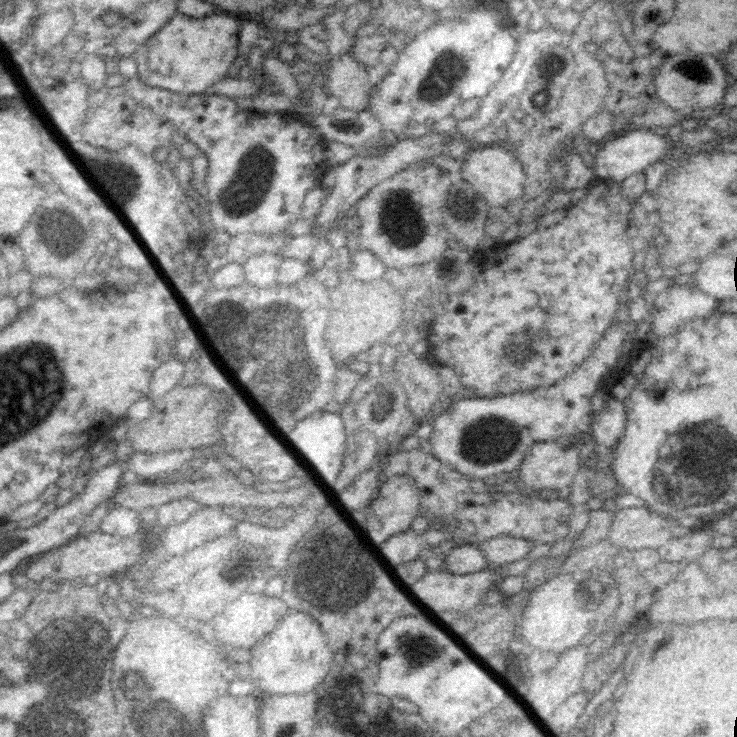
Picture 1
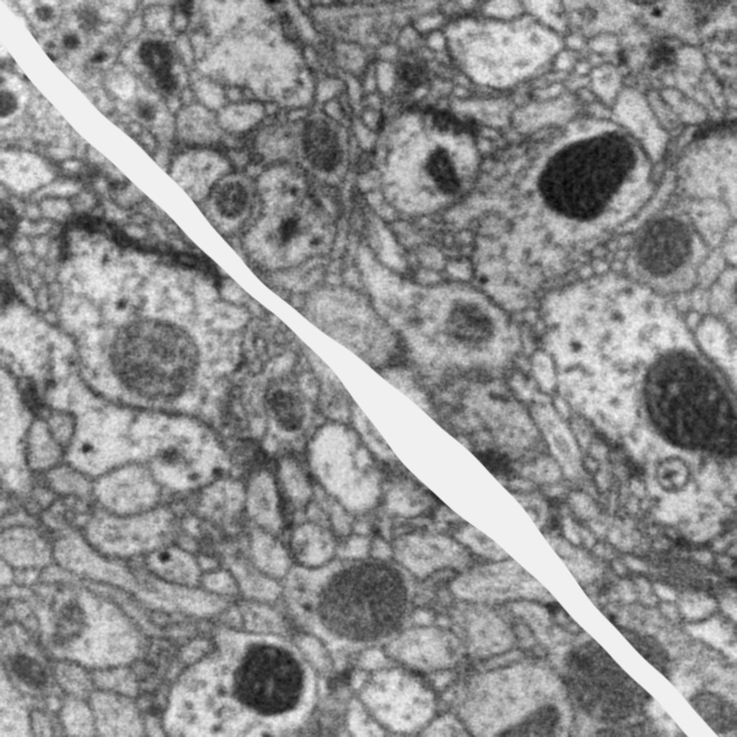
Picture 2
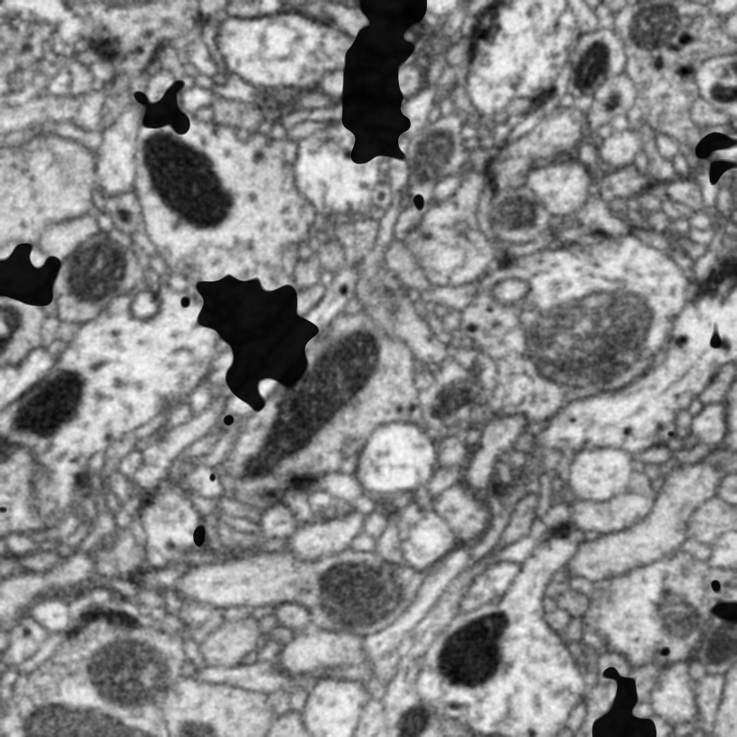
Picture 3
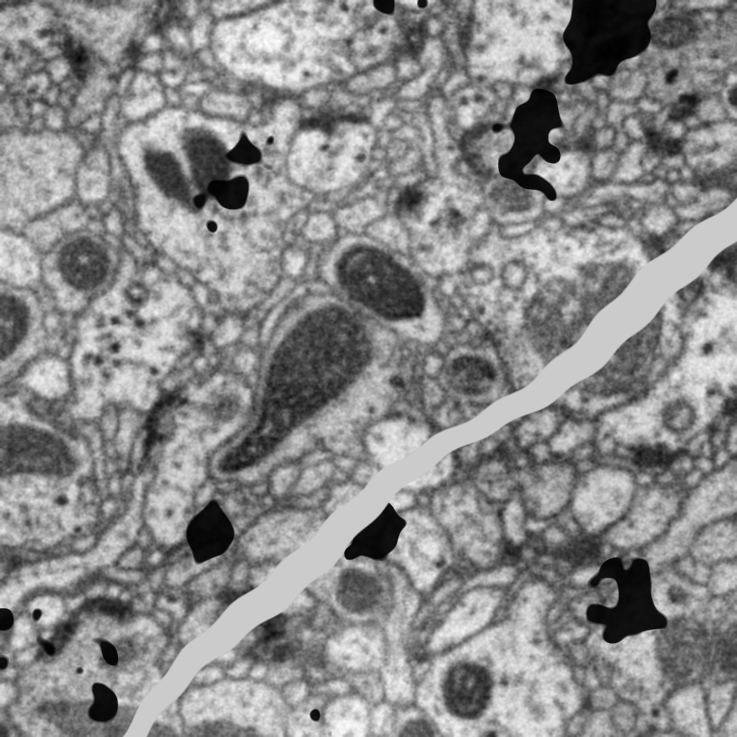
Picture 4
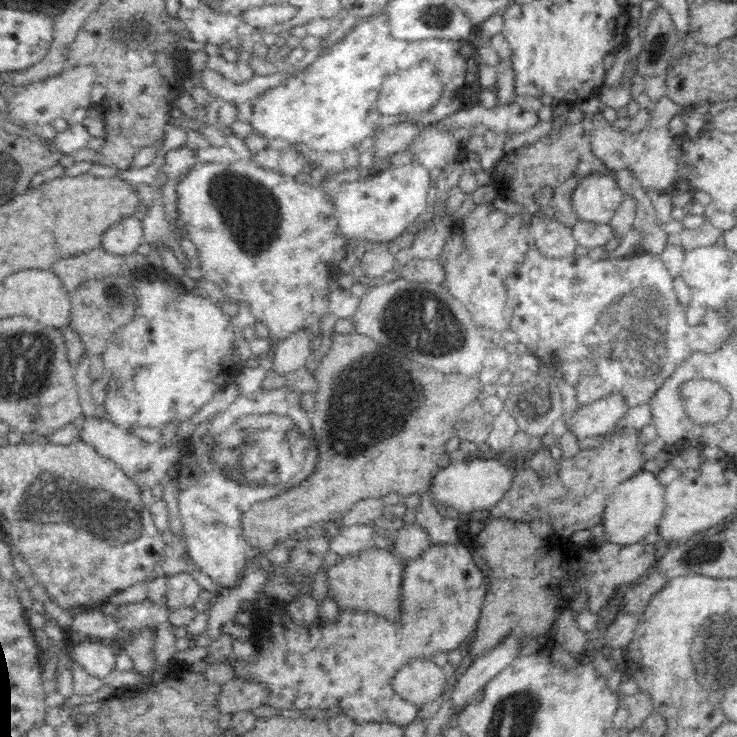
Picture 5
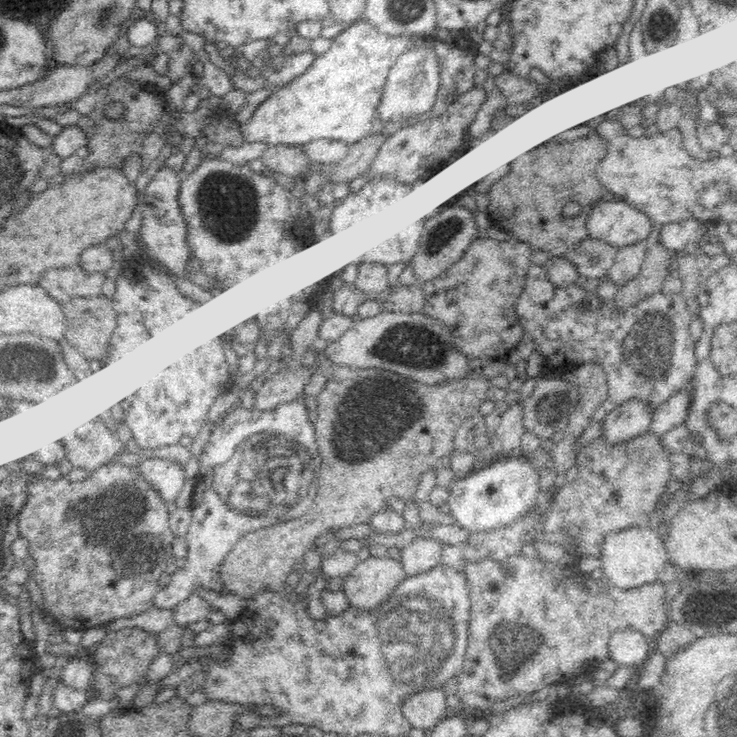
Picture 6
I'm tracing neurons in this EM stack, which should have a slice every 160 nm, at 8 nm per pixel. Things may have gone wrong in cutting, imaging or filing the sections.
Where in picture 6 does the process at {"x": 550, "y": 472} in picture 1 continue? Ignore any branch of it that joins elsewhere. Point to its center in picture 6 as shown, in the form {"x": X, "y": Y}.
{"x": 633, "y": 557}

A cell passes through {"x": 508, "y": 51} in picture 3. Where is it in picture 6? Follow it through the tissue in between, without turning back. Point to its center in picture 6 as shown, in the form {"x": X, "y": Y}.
{"x": 576, "y": 14}

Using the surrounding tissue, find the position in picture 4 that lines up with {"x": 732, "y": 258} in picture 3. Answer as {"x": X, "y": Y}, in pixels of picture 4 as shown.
{"x": 730, "y": 272}

